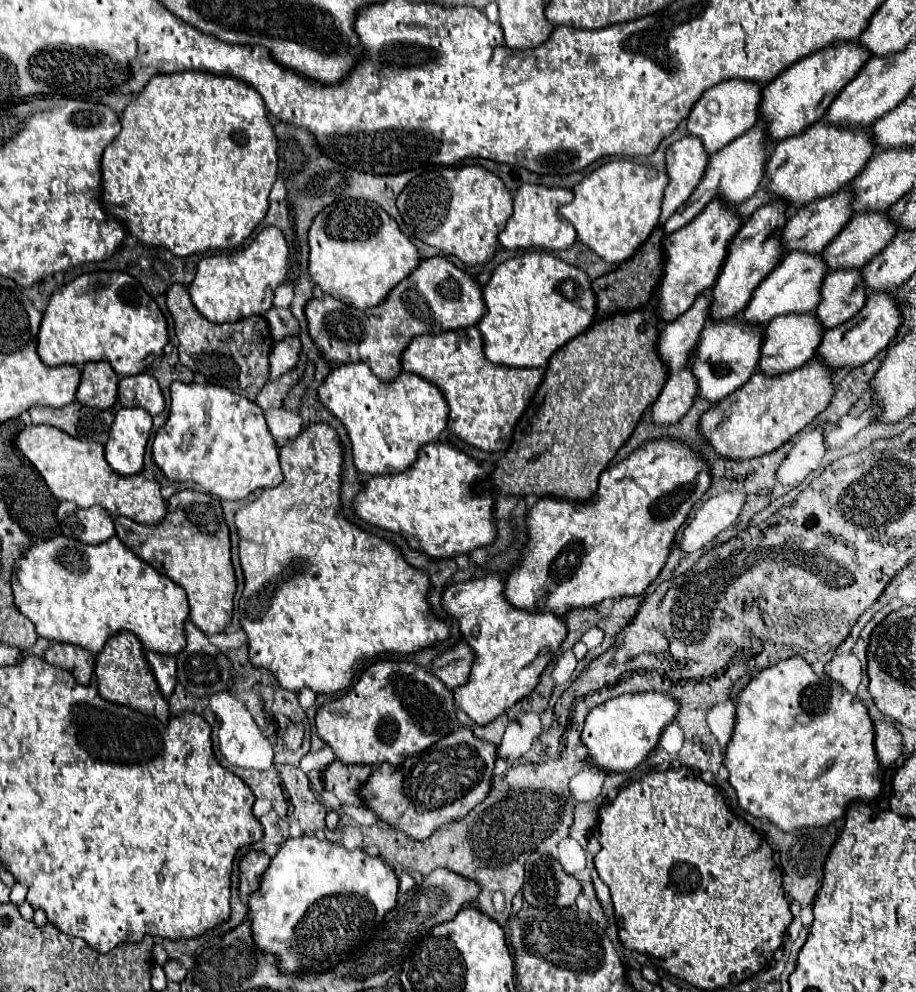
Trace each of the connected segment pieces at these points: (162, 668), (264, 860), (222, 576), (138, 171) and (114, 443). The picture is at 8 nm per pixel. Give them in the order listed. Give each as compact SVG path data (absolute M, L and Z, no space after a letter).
M147 651L145 657L147 657L147 661L153 669L153 675L159 683L159 689L161 689L163 697L169 699L173 689L175 689L175 681L177 681L175 657L173 655L159 655L159 653L151 653L151 651Z
M251 851L245 855L245 859L241 863L241 885L239 885L239 891L243 897L249 897L251 893L255 893L259 889L261 875L269 867L269 861L271 859L259 851Z
M183 489L171 495L169 499L169 511L163 517L159 525L141 525L127 517L115 517L115 535L145 563L149 563L159 573L171 577L177 585L181 585L187 591L191 615L189 619L207 635L223 633L225 627L231 623L233 615L233 597L237 591L235 581L235 569L231 563L231 539L229 539L229 527L223 517L223 509L219 499L215 499L209 493L201 493L195 489Z
M181 71L171 75L153 75L145 89L125 107L121 115L121 133L119 137L105 149L101 171L103 171L103 197L101 201L105 211L117 217L125 223L129 229L129 235L137 237L141 243L147 245L159 245L167 247L173 255L187 257L193 253L205 253L209 249L235 249L239 247L251 231L263 221L267 209L269 209L269 191L277 179L279 173L279 159L277 159L277 137L275 131L267 119L267 109L261 99L261 95L241 79L231 79L225 75L209 75L203 71Z
M123 407L117 411L105 445L107 463L115 473L127 477L143 471L145 445L151 433L153 419L141 407Z

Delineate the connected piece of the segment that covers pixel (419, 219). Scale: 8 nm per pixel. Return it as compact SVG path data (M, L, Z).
M479 165L425 171L413 177L397 197L397 209L409 231L445 255L455 255L465 265L483 265L493 259L497 235L511 217L511 205L513 197L503 181Z

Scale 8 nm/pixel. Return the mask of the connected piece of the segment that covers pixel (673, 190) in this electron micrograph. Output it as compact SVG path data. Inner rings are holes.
M687 135L675 141L667 149L669 185L663 197L661 225L669 219L669 215L673 215L681 205L685 205L689 195L701 183L707 165L709 165L709 153L705 151L699 137Z

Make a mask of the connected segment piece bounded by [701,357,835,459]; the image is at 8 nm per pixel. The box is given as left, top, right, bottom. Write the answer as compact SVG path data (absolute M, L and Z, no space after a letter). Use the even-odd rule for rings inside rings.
M819 357L809 359L805 367L777 377L755 371L743 387L701 417L701 435L719 455L729 459L753 459L771 453L825 411L825 405L829 405L835 393L833 377L835 371Z

